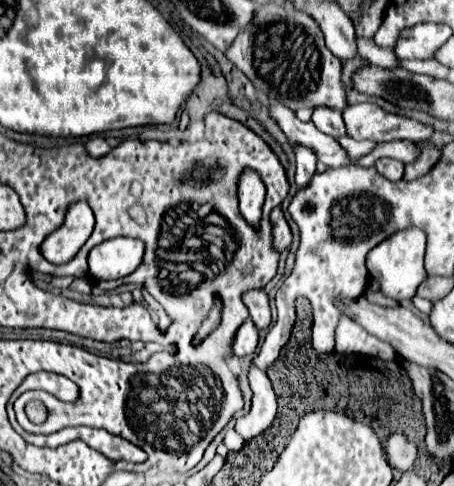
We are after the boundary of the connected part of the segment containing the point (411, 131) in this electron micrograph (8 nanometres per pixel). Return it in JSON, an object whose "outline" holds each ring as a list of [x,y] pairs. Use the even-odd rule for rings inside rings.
{"outline":[[[356,103],[344,109],[344,123],[348,135],[354,139],[374,139],[374,141],[420,141],[428,139],[434,129],[416,119],[394,115],[378,107],[376,103]]]}

